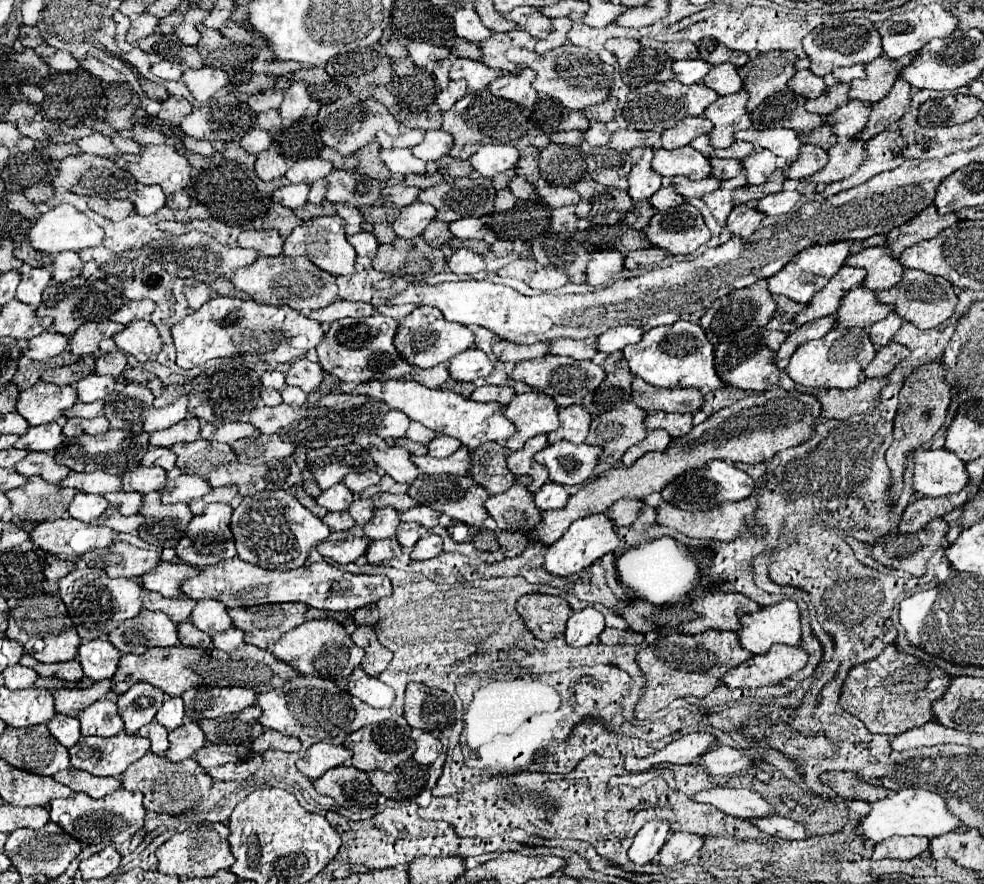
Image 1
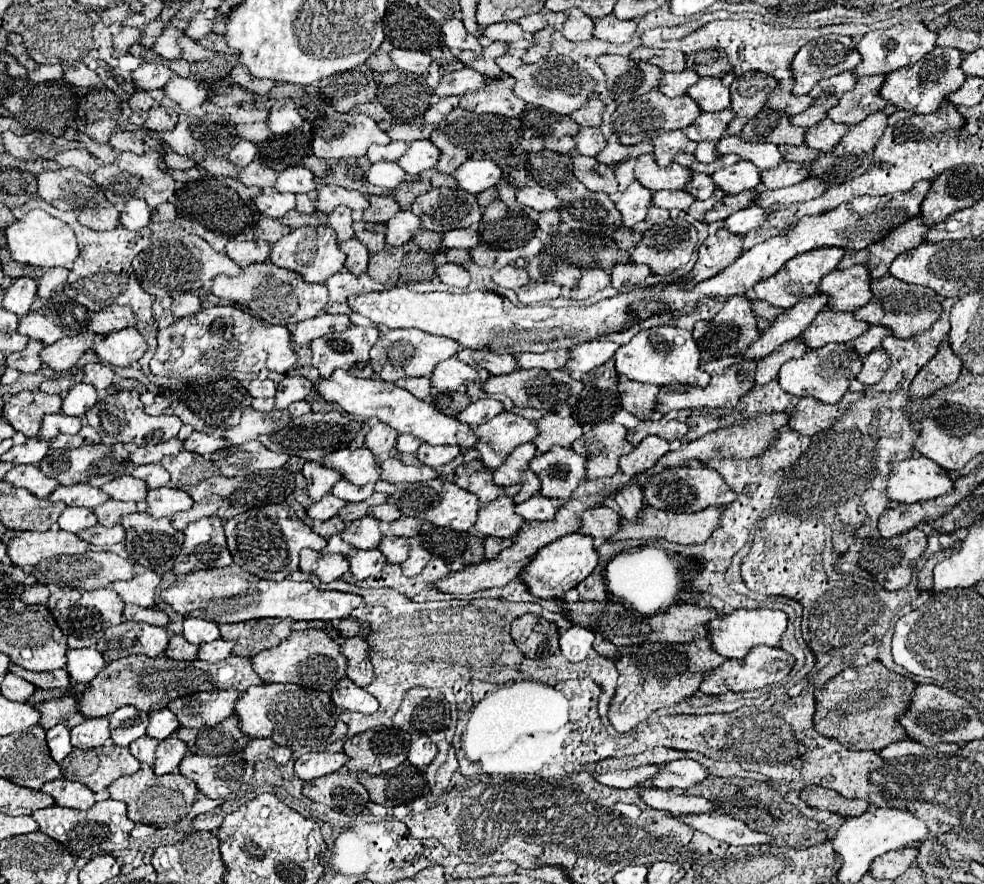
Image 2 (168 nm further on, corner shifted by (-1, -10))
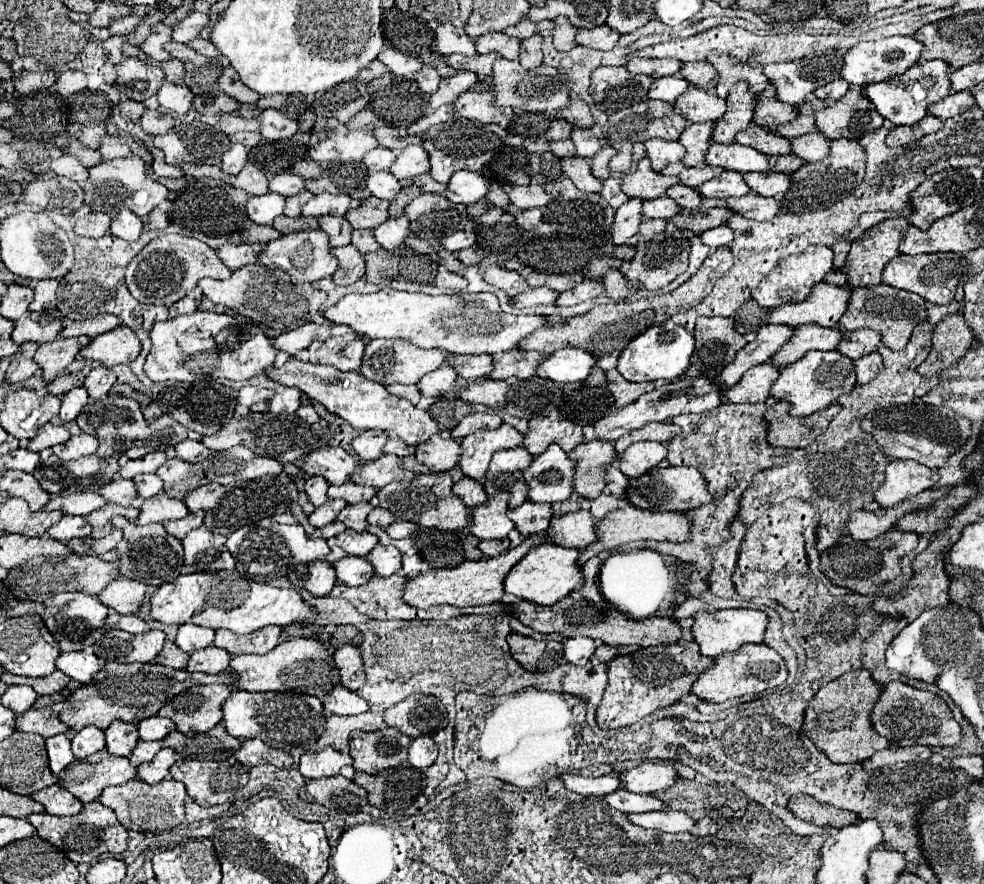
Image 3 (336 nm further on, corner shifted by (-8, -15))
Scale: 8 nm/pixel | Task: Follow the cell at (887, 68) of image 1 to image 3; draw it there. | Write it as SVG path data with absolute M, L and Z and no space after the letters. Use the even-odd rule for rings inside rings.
M851 85L851 91L831 107L817 111L817 127L829 139L861 139L883 125L883 117L875 111L871 101L863 93L865 87Z

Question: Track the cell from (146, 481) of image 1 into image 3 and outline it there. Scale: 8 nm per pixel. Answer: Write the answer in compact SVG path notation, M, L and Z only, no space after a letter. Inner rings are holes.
M113 479L111 483L103 485L99 489L99 493L109 501L109 503L117 503L121 507L133 507L135 499L137 499L137 487L133 483L133 479Z

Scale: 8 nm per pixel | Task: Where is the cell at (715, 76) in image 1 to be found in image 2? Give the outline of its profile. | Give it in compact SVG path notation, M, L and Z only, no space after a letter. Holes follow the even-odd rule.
M700 78L686 94L700 106L702 112L718 112L730 106L730 90L718 78Z

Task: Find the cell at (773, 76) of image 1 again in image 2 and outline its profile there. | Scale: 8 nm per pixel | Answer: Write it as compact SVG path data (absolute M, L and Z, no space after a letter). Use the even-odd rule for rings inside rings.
M748 72L730 84L734 120L728 124L728 134L738 134L744 124L764 108L768 94L774 90L776 80L762 72Z

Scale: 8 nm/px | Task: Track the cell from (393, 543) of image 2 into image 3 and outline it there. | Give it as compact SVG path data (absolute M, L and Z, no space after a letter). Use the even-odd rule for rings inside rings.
M377 545L367 555L367 559L373 563L377 575L381 575L381 577L389 577L403 567L403 563L401 563L403 553L393 545Z

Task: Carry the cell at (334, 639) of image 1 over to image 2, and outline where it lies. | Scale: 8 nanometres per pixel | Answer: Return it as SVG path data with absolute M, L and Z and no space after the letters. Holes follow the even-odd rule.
M304 630L304 632L292 632L292 636L284 638L282 644L276 648L262 650L260 654L250 658L252 668L260 676L262 682L290 682L298 686L306 686L312 690L322 690L322 692L332 692L336 688L336 682L346 676L346 658L340 654L338 644L326 636L324 630Z

